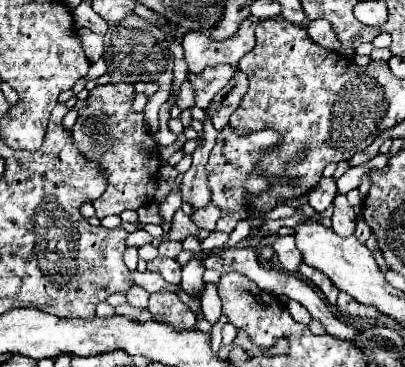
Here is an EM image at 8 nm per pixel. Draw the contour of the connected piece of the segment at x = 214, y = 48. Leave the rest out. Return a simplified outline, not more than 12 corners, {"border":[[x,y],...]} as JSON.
{"border":[[256,16],[226,40],[200,32],[182,38],[192,74],[208,66],[238,64],[256,46]]}

